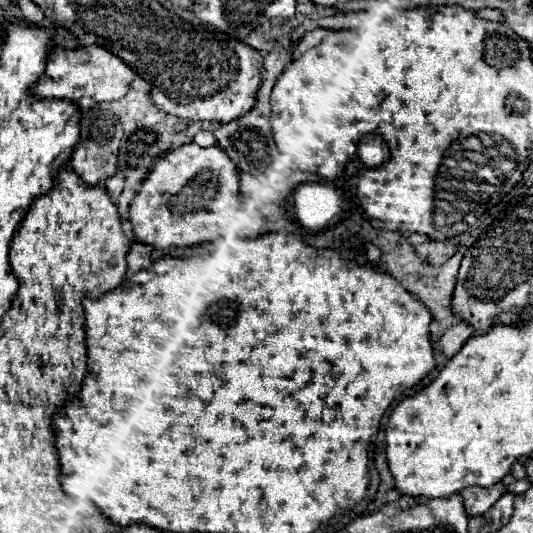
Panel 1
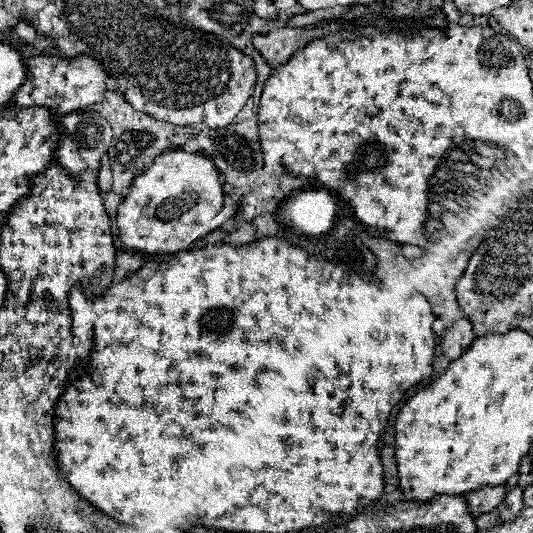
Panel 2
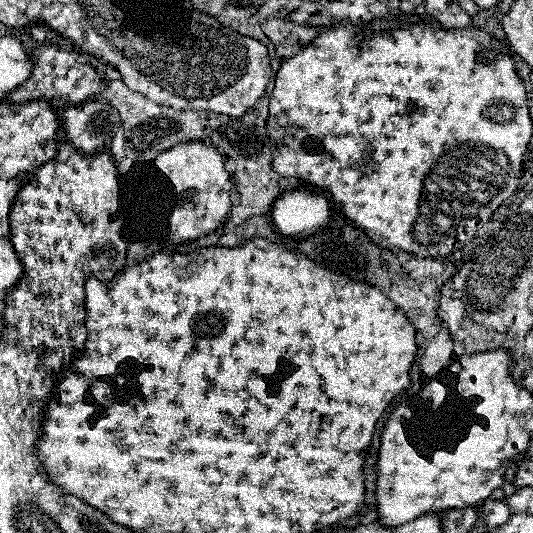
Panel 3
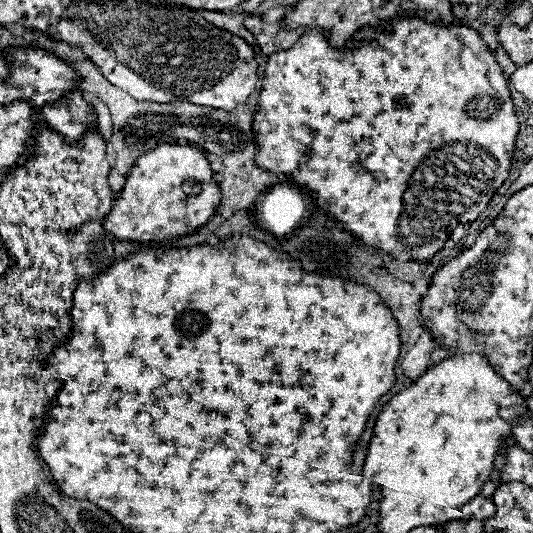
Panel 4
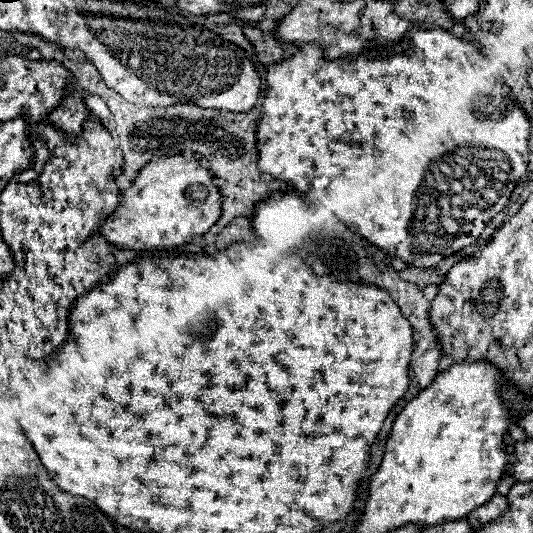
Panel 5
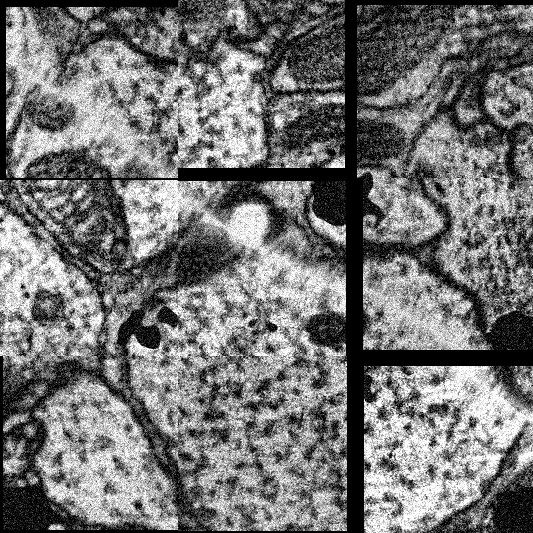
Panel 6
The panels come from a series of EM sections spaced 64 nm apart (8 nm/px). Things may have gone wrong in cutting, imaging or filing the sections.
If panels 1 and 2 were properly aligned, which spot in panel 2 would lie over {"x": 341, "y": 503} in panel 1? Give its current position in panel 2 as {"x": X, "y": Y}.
{"x": 351, "y": 498}

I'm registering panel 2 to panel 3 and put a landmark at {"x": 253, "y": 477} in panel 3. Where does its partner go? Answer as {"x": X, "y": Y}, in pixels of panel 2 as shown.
{"x": 267, "y": 465}

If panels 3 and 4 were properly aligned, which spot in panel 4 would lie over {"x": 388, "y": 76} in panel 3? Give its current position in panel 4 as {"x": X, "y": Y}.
{"x": 377, "y": 72}

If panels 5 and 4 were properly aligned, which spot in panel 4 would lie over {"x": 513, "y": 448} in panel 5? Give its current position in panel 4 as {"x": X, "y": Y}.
{"x": 497, "y": 448}

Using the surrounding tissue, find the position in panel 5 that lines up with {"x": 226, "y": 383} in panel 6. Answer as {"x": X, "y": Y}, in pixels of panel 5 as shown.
{"x": 296, "y": 386}

